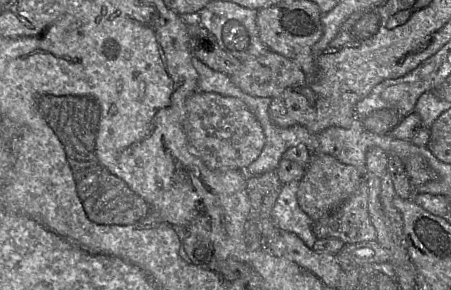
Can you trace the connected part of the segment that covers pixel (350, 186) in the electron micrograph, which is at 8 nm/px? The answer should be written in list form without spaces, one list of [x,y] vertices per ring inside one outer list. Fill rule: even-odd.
[[[313,154],[298,186],[298,204],[313,222],[317,221],[347,200],[358,188],[362,179],[362,174],[354,166],[343,164],[332,155]]]

